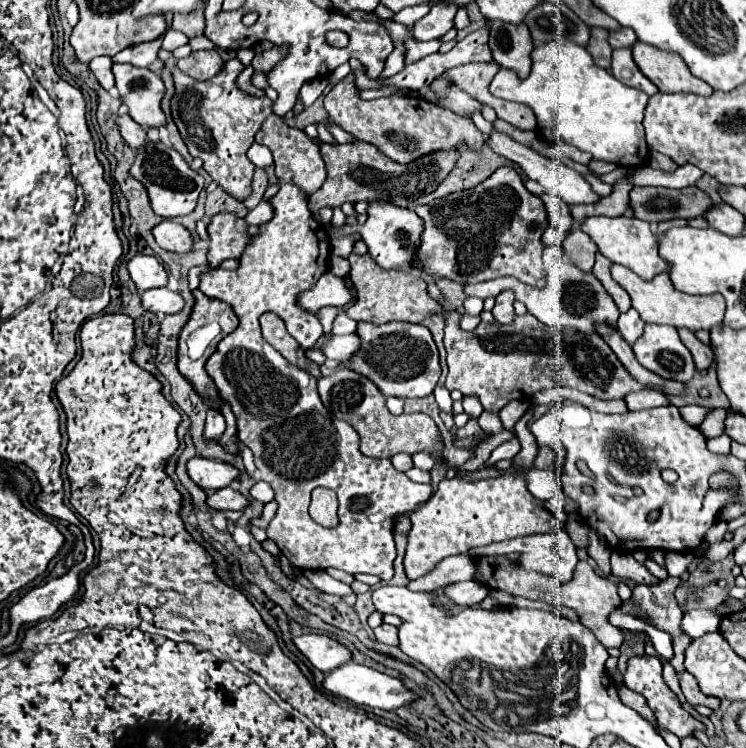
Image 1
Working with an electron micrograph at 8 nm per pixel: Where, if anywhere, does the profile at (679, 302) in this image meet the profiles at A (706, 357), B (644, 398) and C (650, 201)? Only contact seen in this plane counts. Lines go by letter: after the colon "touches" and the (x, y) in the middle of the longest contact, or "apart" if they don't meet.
A: touches (687, 328)
B: apart
C: apart

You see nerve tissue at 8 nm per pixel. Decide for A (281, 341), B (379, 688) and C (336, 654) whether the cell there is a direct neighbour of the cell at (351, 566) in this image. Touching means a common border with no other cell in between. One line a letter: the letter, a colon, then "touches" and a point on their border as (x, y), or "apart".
A: touches (291, 335)
B: apart
C: apart

